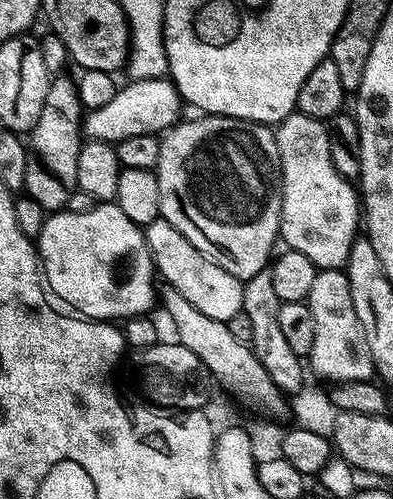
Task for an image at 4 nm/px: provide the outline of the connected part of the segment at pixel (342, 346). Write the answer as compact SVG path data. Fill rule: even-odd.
M319 269L313 277L313 289L309 289L309 297L305 301L309 305L309 313L313 313L313 349L309 356L309 367L316 371L323 379L331 379L332 384L345 381L365 381L375 375L375 367L366 354L354 351L355 346L360 346L361 332L357 313L353 309L353 293L349 293L349 281L346 270L343 269Z

